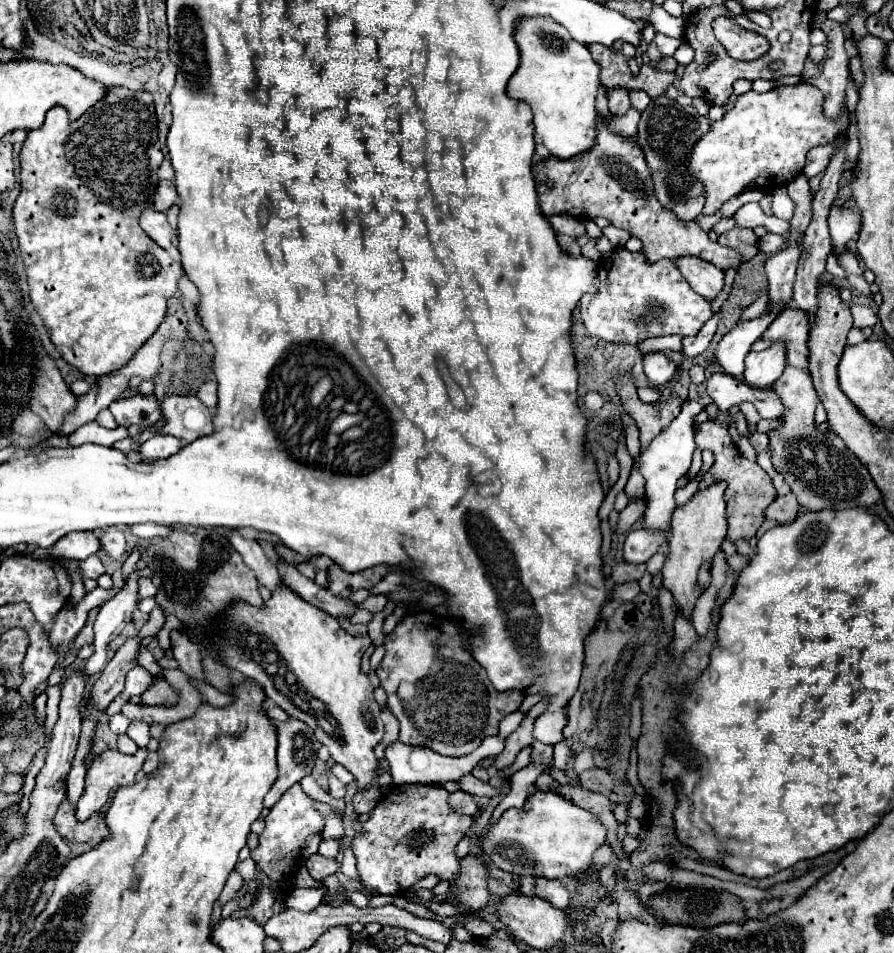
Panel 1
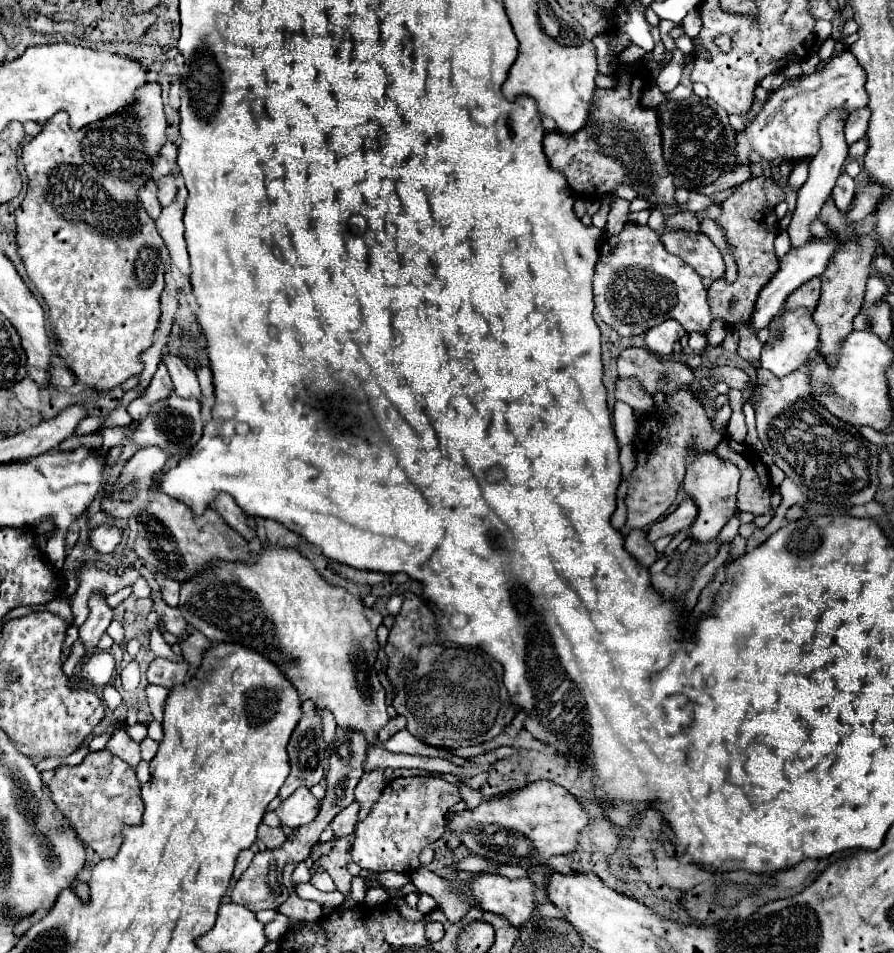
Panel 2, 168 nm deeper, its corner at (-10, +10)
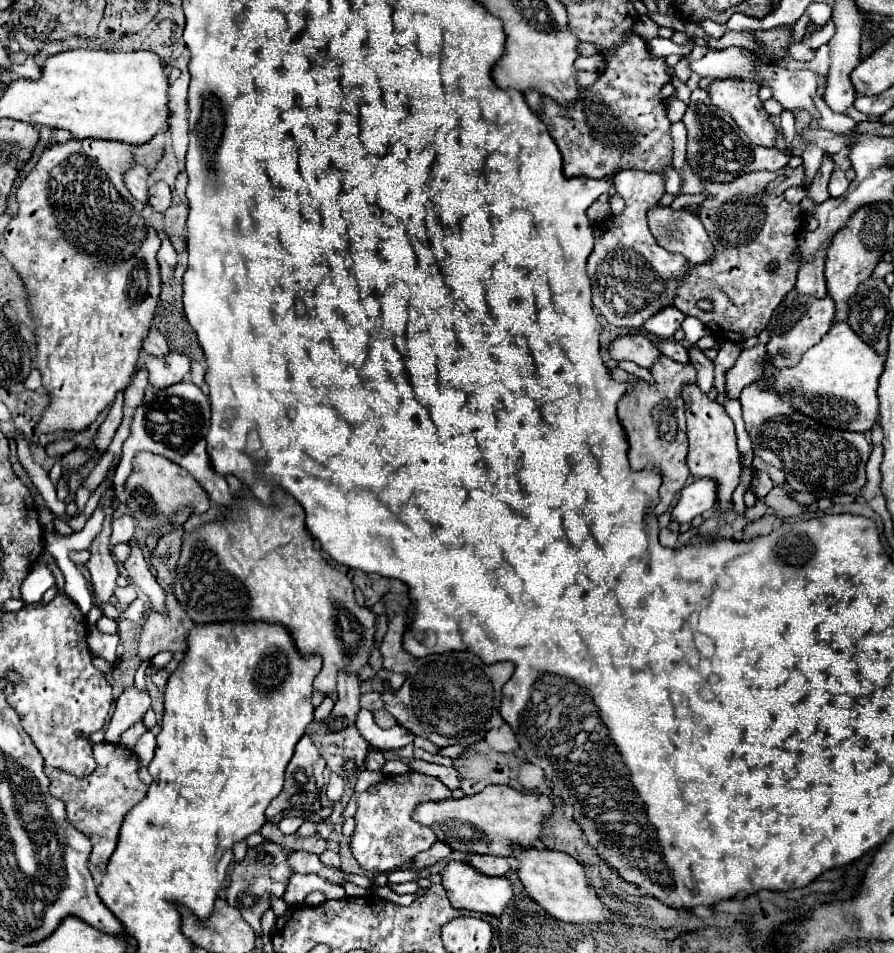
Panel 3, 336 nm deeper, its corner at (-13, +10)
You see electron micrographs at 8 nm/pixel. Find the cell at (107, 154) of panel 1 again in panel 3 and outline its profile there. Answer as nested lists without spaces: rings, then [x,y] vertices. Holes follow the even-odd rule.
[[[70,139],[66,143],[52,143],[42,151],[38,163],[26,175],[26,179],[20,183],[18,193],[16,193],[20,207],[18,207],[18,215],[6,227],[4,255],[18,269],[18,273],[26,285],[26,291],[30,295],[28,307],[38,325],[36,327],[36,367],[40,369],[44,389],[50,395],[50,405],[44,411],[44,417],[40,421],[40,431],[44,431],[44,433],[58,431],[58,429],[74,429],[74,431],[86,429],[98,417],[98,413],[114,401],[116,393],[124,391],[132,383],[134,373],[136,373],[136,361],[142,351],[142,341],[150,331],[150,321],[154,317],[158,297],[160,297],[160,285],[162,285],[160,267],[156,261],[156,253],[160,249],[160,237],[154,229],[154,209],[150,209],[150,205],[136,201],[124,183],[124,173],[132,165],[134,165],[134,145],[126,145],[122,141]],[[116,201],[118,201],[118,213],[112,213],[108,207],[110,207],[110,203],[116,203]]]

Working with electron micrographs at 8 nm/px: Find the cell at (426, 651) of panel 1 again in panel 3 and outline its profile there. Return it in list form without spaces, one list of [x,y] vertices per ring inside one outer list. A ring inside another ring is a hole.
[[[388,593],[382,599],[388,607],[388,633],[380,645],[384,655],[384,669],[404,673],[406,681],[402,689],[392,695],[382,695],[386,711],[392,713],[398,725],[406,727],[412,735],[424,737],[438,747],[448,745],[472,745],[482,741],[490,729],[504,725],[500,717],[502,687],[514,671],[510,663],[486,665],[470,651],[448,651],[428,657],[412,657],[402,647],[402,637],[408,629],[408,609],[402,603],[410,603],[408,593]]]

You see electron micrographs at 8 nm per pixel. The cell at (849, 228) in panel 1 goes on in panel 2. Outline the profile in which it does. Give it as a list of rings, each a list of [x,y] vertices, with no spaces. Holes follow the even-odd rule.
[[[841,173],[839,175],[839,181],[835,183],[835,189],[833,189],[833,199],[835,199],[835,205],[845,211],[849,205],[851,205],[851,199],[855,195],[855,183],[853,179],[847,175],[847,173]]]

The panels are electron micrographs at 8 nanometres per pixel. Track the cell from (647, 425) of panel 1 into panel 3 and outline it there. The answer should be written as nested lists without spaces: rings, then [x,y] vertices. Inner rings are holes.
[[[644,335],[618,337],[612,341],[608,353],[616,361],[632,361],[646,369],[650,369],[650,365],[654,365],[654,361],[658,361],[658,357],[662,355],[658,347],[654,347],[652,341]]]

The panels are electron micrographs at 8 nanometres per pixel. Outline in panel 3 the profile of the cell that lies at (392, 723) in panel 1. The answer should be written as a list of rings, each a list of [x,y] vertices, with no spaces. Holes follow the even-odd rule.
[[[384,709],[374,711],[374,719],[376,719],[376,723],[378,723],[382,729],[390,729],[390,727],[394,727],[394,725],[396,725],[394,717],[392,717],[388,711],[384,711]]]

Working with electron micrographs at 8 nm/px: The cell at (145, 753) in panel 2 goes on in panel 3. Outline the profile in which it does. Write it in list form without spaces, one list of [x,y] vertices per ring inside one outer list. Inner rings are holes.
[[[146,731],[146,733],[138,739],[138,743],[136,743],[136,747],[134,747],[134,753],[136,753],[136,757],[140,759],[140,765],[148,765],[148,763],[152,761],[154,749],[156,749],[156,737],[152,735],[152,731]]]

